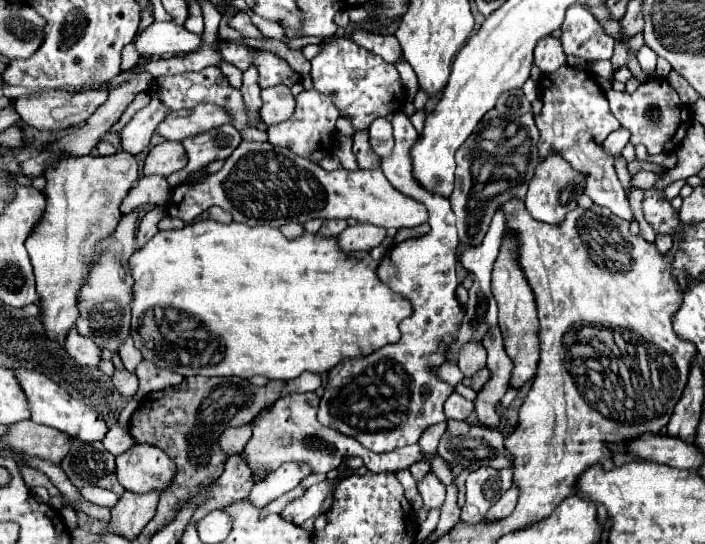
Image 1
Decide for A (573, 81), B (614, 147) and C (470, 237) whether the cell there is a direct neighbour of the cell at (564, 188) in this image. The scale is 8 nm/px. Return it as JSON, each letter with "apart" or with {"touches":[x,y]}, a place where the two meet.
{"A":{"touches":[571,166]},"B":"apart","C":{"touches":[531,179]}}

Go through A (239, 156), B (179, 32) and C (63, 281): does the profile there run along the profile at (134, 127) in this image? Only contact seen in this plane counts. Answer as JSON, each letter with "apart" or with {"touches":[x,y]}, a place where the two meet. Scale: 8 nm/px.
{"A":"apart","B":"apart","C":{"touches":[129,153]}}

